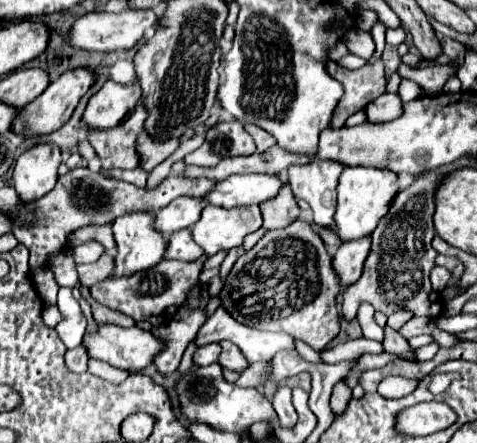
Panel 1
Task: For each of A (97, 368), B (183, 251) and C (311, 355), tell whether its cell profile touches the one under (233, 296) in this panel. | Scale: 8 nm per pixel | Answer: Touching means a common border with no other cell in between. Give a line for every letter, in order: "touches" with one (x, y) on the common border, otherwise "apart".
A: apart
B: apart
C: touches (307, 344)

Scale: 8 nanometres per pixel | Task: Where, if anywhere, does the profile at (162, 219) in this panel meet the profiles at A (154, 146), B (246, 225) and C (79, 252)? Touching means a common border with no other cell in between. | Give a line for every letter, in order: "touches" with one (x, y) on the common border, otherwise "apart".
A: apart
B: touches (200, 215)
C: apart

